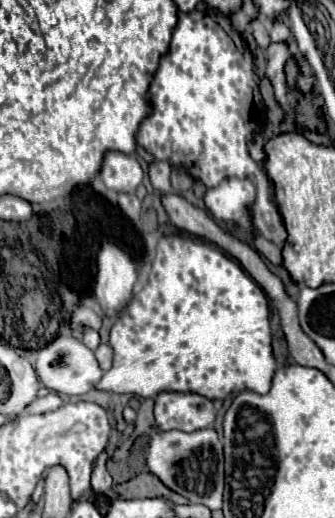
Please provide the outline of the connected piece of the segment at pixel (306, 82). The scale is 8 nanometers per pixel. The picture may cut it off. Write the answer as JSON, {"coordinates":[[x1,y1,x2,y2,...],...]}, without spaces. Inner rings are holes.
{"coordinates":[[299,61,301,63,301,77,299,77,299,89,301,91,311,91,311,87,313,87,313,77,311,77,311,71,309,71,309,67,307,67,307,63,303,63,303,61]]}

